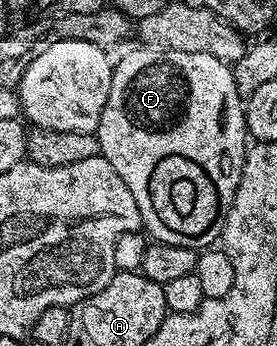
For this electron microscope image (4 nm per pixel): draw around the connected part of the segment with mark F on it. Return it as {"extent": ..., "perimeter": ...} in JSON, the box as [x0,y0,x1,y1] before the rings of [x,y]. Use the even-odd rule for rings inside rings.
{"extent":[96,45,248,250],"perimeter":[[[143,45],[141,49],[128,51],[119,62],[117,59],[113,63],[112,88],[108,92],[108,104],[104,104],[104,112],[100,116],[96,131],[101,157],[106,158],[108,164],[116,168],[116,176],[120,176],[124,184],[128,184],[128,192],[132,192],[132,200],[136,200],[136,208],[140,208],[142,226],[151,234],[149,237],[153,241],[180,244],[193,250],[213,247],[222,237],[222,230],[226,226],[232,200],[236,200],[236,188],[240,184],[240,176],[246,163],[248,131],[244,95],[236,88],[231,63],[222,62],[216,56],[208,56],[208,52],[172,52],[148,45]]]}

